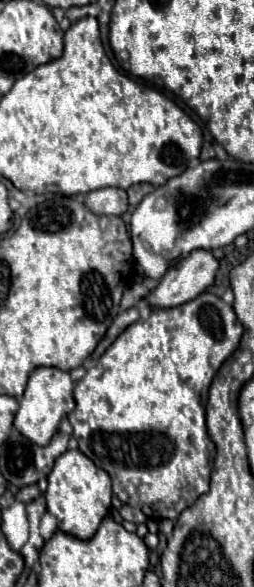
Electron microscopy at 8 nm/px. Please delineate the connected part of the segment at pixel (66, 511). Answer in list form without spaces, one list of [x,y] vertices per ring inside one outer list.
[[[76,449],[66,451],[56,459],[48,475],[48,489],[44,495],[48,503],[48,513],[58,519],[58,527],[64,533],[74,535],[78,539],[90,539],[110,509],[112,487],[108,473],[96,467],[84,453]]]

